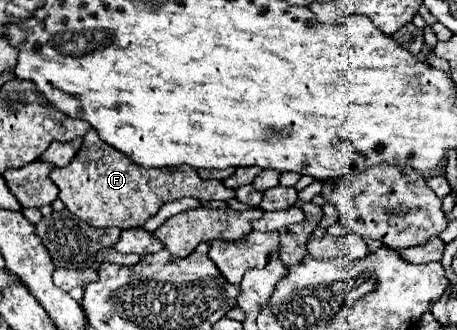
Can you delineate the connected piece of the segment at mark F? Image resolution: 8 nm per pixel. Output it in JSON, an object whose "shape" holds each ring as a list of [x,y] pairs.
{"shape":[[[91,128],[83,138],[83,146],[69,166],[53,168],[51,180],[59,188],[65,206],[93,228],[137,228],[159,212],[165,202],[193,196],[199,200],[231,200],[235,192],[219,180],[203,180],[191,166],[183,168],[143,168],[131,162],[123,152],[111,148]]]}

